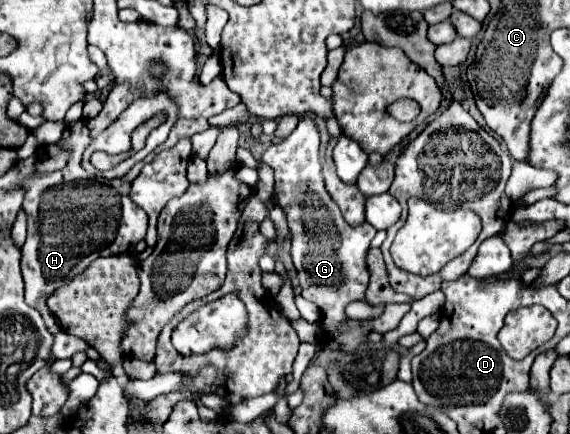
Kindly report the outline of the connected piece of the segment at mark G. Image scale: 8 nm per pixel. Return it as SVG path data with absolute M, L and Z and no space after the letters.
M302 117L298 127L282 139L280 143L266 149L262 161L272 167L276 177L276 203L288 215L288 227L292 233L292 259L298 269L302 297L316 303L322 311L322 325L326 329L328 345L332 349L340 349L344 353L356 349L360 343L368 341L368 329L356 327L346 331L336 331L336 325L346 321L344 307L350 301L362 301L364 291L368 287L368 269L366 269L366 253L370 249L370 241L376 235L372 225L364 223L360 227L350 227L340 209L334 205L332 197L326 193L322 179L322 161L320 161L320 133L310 117Z

